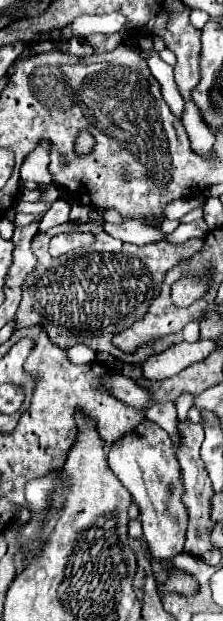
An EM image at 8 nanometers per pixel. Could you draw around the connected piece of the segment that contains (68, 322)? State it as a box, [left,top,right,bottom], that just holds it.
[17,224,205,366]

